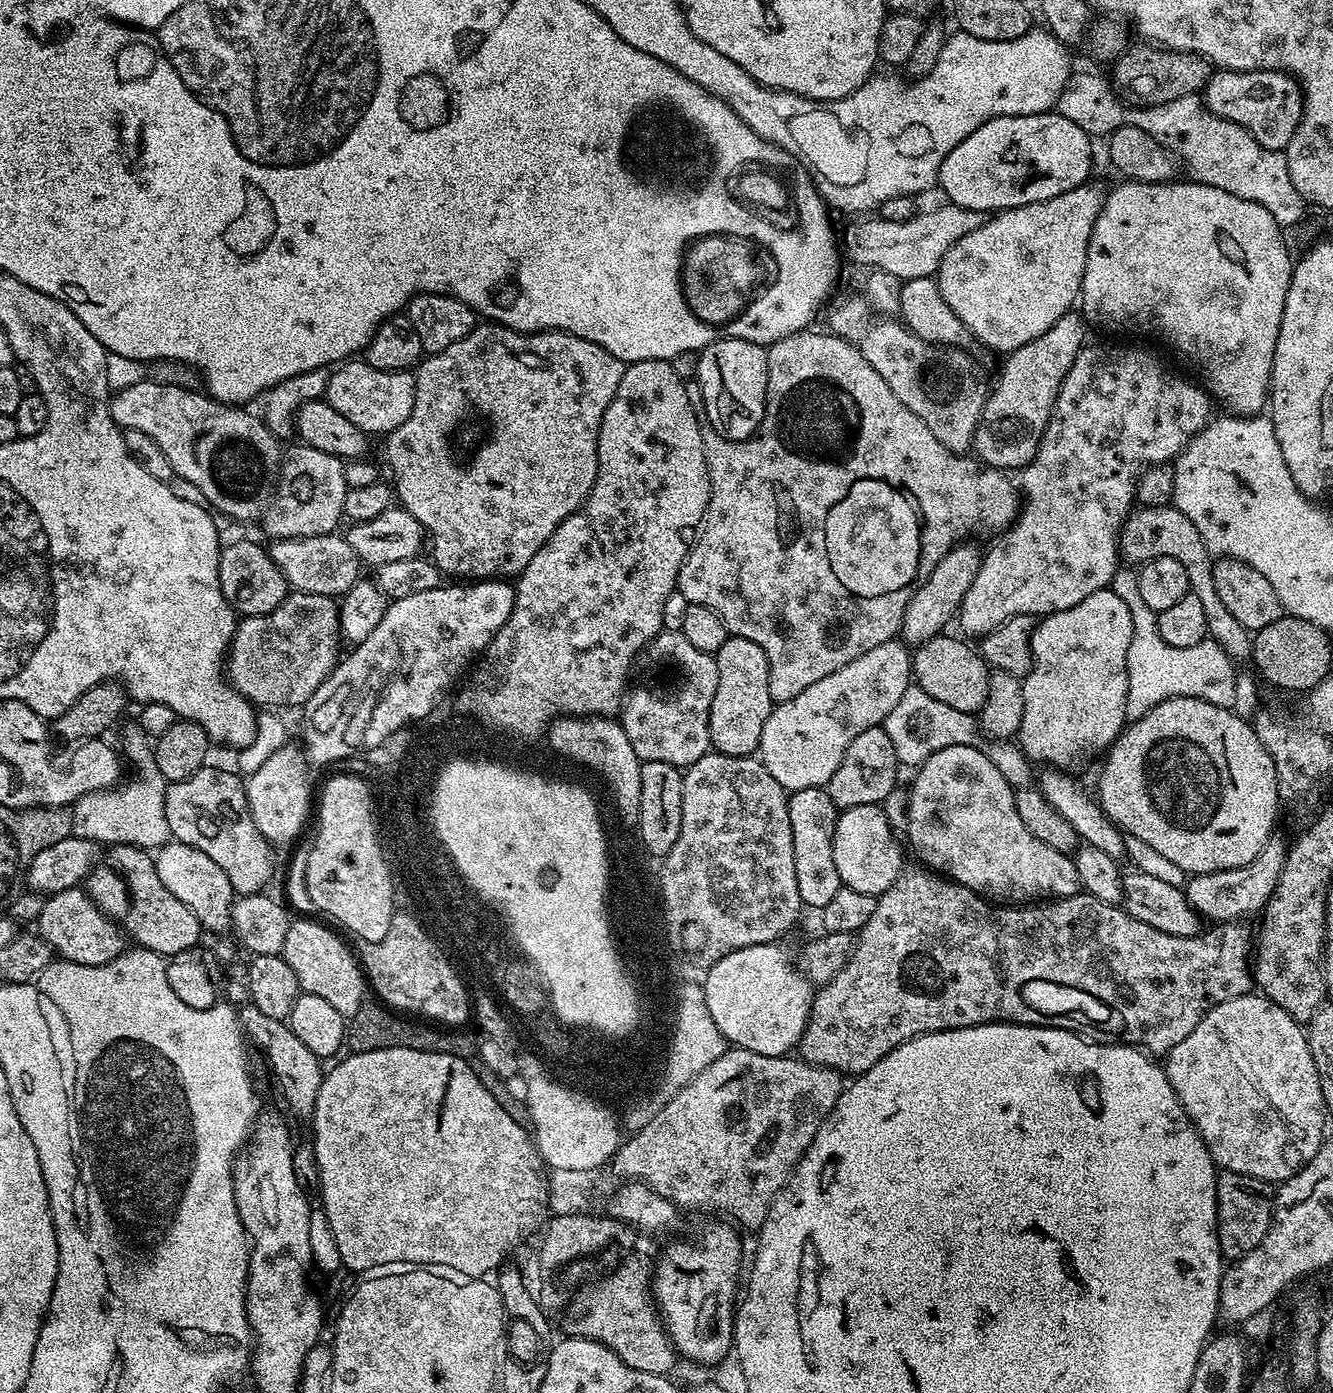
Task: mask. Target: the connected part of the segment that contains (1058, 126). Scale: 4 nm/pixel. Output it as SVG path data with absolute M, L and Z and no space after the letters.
M1055 110L1039 112L1033 116L996 116L994 119L986 121L982 126L978 126L978 130L974 130L974 134L970 134L962 142L958 142L958 146L954 146L954 150L950 150L950 154L946 154L946 158L940 167L938 184L939 187L944 187L944 192L948 195L945 197L947 197L951 203L956 204L960 208L974 210L981 214L999 214L1010 208L1021 208L1027 204L1037 204L1043 200L1049 200L1055 196L1066 194L1089 179L1088 167L1092 164L1091 143L1093 144L1093 141L1090 139L1088 133L1080 129L1074 122L1070 122L1070 118L1060 115L1060 113Z

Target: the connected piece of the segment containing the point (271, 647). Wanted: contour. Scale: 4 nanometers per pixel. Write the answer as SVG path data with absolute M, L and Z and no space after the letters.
M293 591L270 614L245 616L237 623L236 632L226 657L226 676L233 688L236 688L252 701L260 704L307 704L309 698L322 686L322 682L341 659L340 610L337 601L331 596L313 592Z

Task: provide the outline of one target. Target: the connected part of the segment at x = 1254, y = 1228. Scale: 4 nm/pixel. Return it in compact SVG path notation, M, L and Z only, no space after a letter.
M1221 1171L1216 1178L1216 1237L1220 1243L1221 1257L1235 1262L1254 1250L1254 1246L1266 1238L1273 1211L1274 1188L1269 1181Z

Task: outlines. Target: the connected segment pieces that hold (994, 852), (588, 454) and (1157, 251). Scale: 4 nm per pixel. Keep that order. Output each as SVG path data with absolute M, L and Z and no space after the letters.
M946 746L919 765L916 781L910 784L906 825L908 840L923 863L937 874L947 874L957 884L985 898L997 896L1000 902L1036 902L1041 898L1074 896L1081 891L1075 859L1071 855L1038 842L1018 814L1016 793L1002 778L987 751L976 746Z
M495 322L477 323L476 329L466 338L462 338L462 342L454 342L454 346L446 346L446 350L434 352L425 355L415 369L416 393L414 394L414 410L410 410L410 418L406 418L406 422L402 422L402 426L398 426L392 432L387 433L388 440L388 468L392 471L391 483L394 485L394 496L398 501L399 507L409 511L424 527L427 539L432 544L432 553L430 559L445 577L448 576L472 576L468 578L516 578L521 572L526 570L526 566L530 566L530 558L534 558L534 554L538 554L538 550L542 550L542 546L554 534L554 530L566 518L570 518L570 514L574 514L584 505L588 499L590 490L596 481L598 474L598 434L600 433L600 423L606 414L606 410L610 406L610 402L614 398L614 394L618 390L618 384L622 382L622 374L624 373L625 361L614 358L614 354L610 354L602 346L598 346L594 342L590 342L581 336L571 336L568 332L516 332L513 328L504 328Z
M1180 178L1167 184L1147 184L1141 180L1129 179L1120 183L1124 184L1118 185L1113 192L1109 191L1105 195L1104 208L1098 214L1094 222L1094 230L1090 234L1086 270L1082 278L1079 298L1079 303L1084 304L1083 315L1089 321L1097 320L1098 323L1109 324L1112 328L1129 328L1132 332L1153 332L1154 335L1161 336L1166 343L1173 344L1182 355L1189 356L1194 363L1200 364L1199 379L1217 401L1220 399L1229 408L1225 408L1229 413L1240 418L1263 413L1270 396L1274 346L1278 346L1282 310L1286 306L1286 294L1292 281L1294 267L1293 257L1288 257L1288 248L1284 245L1283 234L1280 233L1283 232L1281 225L1276 223L1275 218L1265 208L1258 206L1258 202L1246 202L1246 198L1234 198L1234 194L1226 194L1226 190L1198 184L1188 178Z

